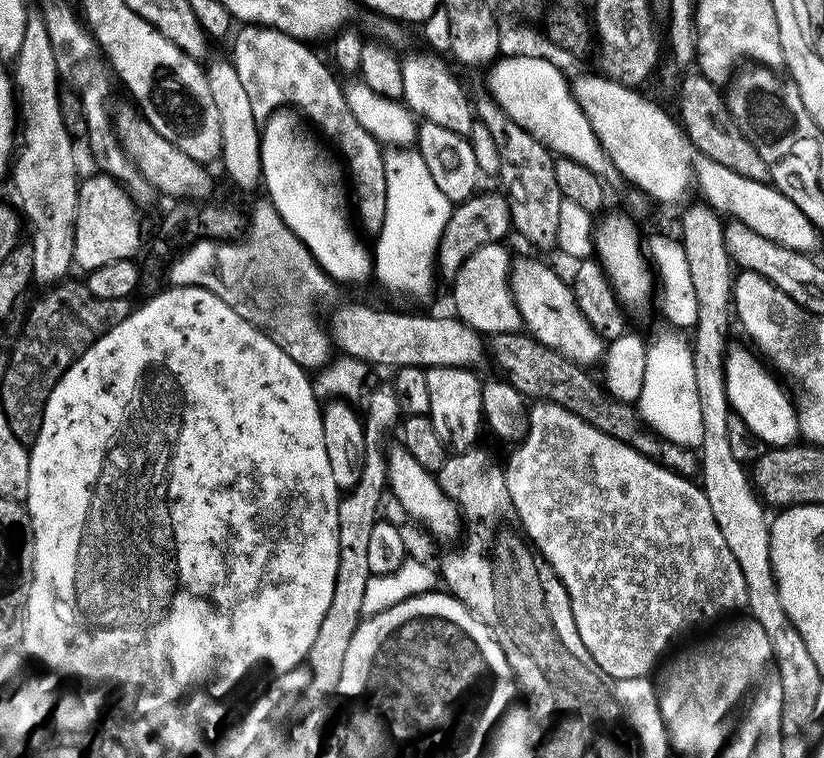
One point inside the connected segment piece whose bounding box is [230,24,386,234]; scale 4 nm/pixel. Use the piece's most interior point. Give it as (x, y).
(277, 71)

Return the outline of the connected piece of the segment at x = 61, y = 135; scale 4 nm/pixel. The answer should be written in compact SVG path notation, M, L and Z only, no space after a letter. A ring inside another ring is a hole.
M32 10L28 13L28 21L26 22L26 34L22 34L22 46L18 50L18 54L14 58L16 64L16 72L14 68L14 91L18 97L19 103L22 107L19 109L18 116L22 121L22 132L24 128L24 145L19 145L18 151L14 156L14 163L10 168L10 177L12 176L12 184L16 187L16 196L20 199L18 208L21 213L32 223L32 249L30 255L32 258L32 275L31 279L36 280L43 286L55 286L69 275L68 271L73 271L74 265L72 262L72 255L74 254L74 222L76 221L76 207L78 206L78 175L76 176L76 156L72 153L72 144L74 138L66 130L66 126L62 126L62 110L60 109L60 93L62 91L62 81L58 74L58 66L54 66L54 50L50 46L50 34L46 30L46 22L42 22L39 11Z

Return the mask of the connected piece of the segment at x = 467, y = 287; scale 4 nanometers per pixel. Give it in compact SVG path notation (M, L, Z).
M503 243L486 244L474 250L462 262L456 276L450 280L452 304L456 307L455 315L471 326L475 332L487 334L489 337L503 332L518 332L522 328L518 306L508 285L508 272L512 269L514 256L504 247Z

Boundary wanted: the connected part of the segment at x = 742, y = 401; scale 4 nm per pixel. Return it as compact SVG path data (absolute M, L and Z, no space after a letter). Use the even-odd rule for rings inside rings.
M729 347L724 354L724 381L728 407L768 448L787 448L797 443L800 420L797 405L780 389L775 378L744 348Z

